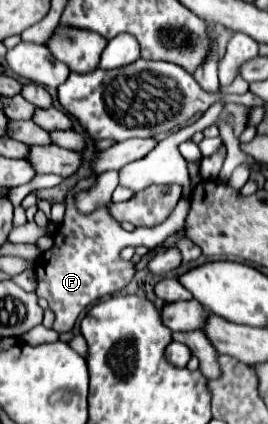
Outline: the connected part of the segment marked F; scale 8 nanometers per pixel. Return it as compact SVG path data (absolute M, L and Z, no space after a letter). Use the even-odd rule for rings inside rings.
M94 177L84 179L78 183L74 191L70 191L66 199L66 215L64 221L54 231L54 245L46 253L38 257L36 263L36 279L38 289L36 295L44 297L54 311L56 319L52 329L58 333L72 331L78 315L96 299L102 299L104 295L120 291L134 275L134 265L130 261L120 259L120 251L124 247L138 247L144 245L148 249L154 249L158 243L162 243L166 237L178 233L184 227L184 219L188 215L188 197L180 199L176 209L168 215L168 219L156 227L138 227L134 231L124 231L116 219L110 217L108 209L102 207L90 215L82 215L74 207L74 195L82 189L88 189L94 183Z

